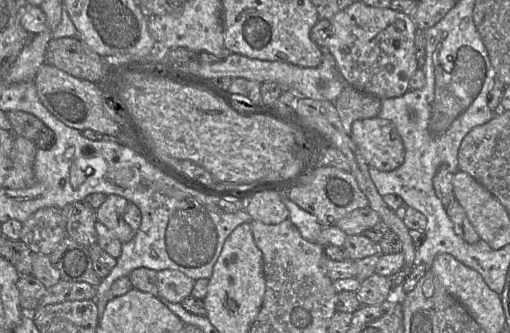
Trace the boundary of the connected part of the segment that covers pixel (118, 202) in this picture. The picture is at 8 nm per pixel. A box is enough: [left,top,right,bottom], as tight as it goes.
[96,195,135,243]

